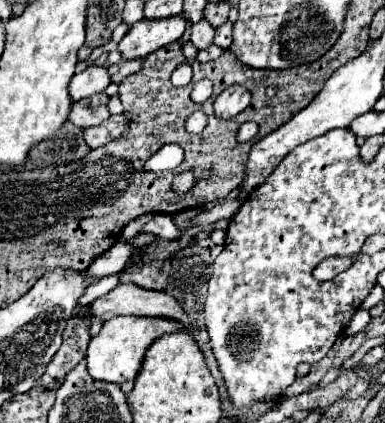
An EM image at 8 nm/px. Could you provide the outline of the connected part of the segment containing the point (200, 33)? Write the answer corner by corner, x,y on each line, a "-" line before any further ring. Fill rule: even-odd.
200,20
198,24
192,26
192,36
190,36
190,42
198,48
198,50
206,50
214,40
214,28
206,22
206,20

